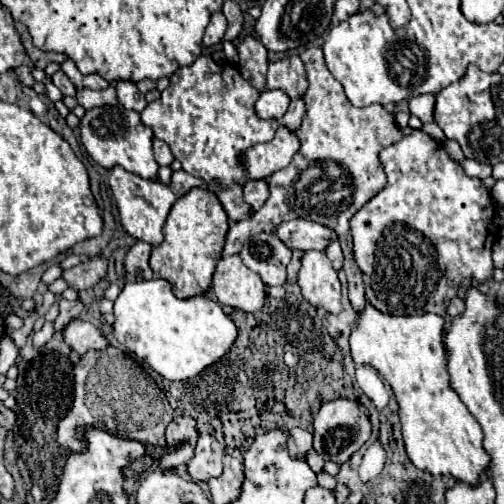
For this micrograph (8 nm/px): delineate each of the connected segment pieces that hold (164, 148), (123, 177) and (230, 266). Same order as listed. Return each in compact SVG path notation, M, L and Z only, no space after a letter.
M154 139L154 159L158 165L170 165L174 161L170 147L160 139Z
M114 167L110 169L110 189L112 195L116 199L116 207L120 213L120 223L124 227L126 233L130 233L134 239L150 243L152 247L162 243L162 227L166 223L166 217L172 209L172 205L176 203L178 195L164 183L160 183L158 179L142 179L134 173L128 173L122 167Z
M238 255L222 257L216 265L212 291L220 305L230 305L240 311L258 311L266 299L266 287L258 273L252 273Z

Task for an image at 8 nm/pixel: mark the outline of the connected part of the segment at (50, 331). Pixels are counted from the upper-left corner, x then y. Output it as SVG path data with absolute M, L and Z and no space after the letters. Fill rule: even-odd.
M44 323L44 327L38 331L38 333L34 333L34 337L32 337L32 341L34 341L34 345L36 347L42 347L50 337L54 335L54 323Z

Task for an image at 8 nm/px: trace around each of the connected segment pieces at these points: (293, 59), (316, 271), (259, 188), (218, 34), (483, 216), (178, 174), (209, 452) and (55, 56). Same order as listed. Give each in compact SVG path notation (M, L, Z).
M288 55L280 61L270 63L266 75L266 89L280 89L290 99L304 97L304 93L308 91L308 77L302 59L298 55Z
M306 251L298 273L302 297L316 309L340 313L340 281L324 251Z
M264 179L244 183L244 203L248 203L252 211L258 211L266 199L268 199L268 185Z
M218 11L218 13L212 15L212 19L210 19L208 27L206 27L204 45L206 45L206 47L212 47L212 45L220 43L222 37L224 37L224 31L226 31L226 17L224 17L224 13Z
M416 129L408 137L380 151L388 183L350 221L354 259L364 275L366 299L392 315L446 315L446 303L458 293L462 279L492 279L492 245L498 239L494 227L496 205L480 179L468 177L460 163L450 159L444 143Z
M174 171L172 173L172 189L178 193L178 195L186 195L190 189L194 187L204 187L204 181L200 181L198 177L192 177L190 173L186 171Z
M200 433L194 449L194 457L188 461L188 473L194 481L208 481L220 477L222 473L224 445L220 445L212 435Z
M16 21L14 25L16 25L16 31L18 31L18 33L20 33L20 37L22 37L22 45L24 45L24 49L26 49L26 53L28 53L28 57L32 59L32 63L34 63L34 67L36 67L36 69L44 69L44 67L46 67L48 63L52 63L52 61L56 61L56 63L64 63L64 61L68 59L64 53L42 51L42 49L34 47L32 37L30 37L30 33L28 33L28 29L26 29L20 21Z

